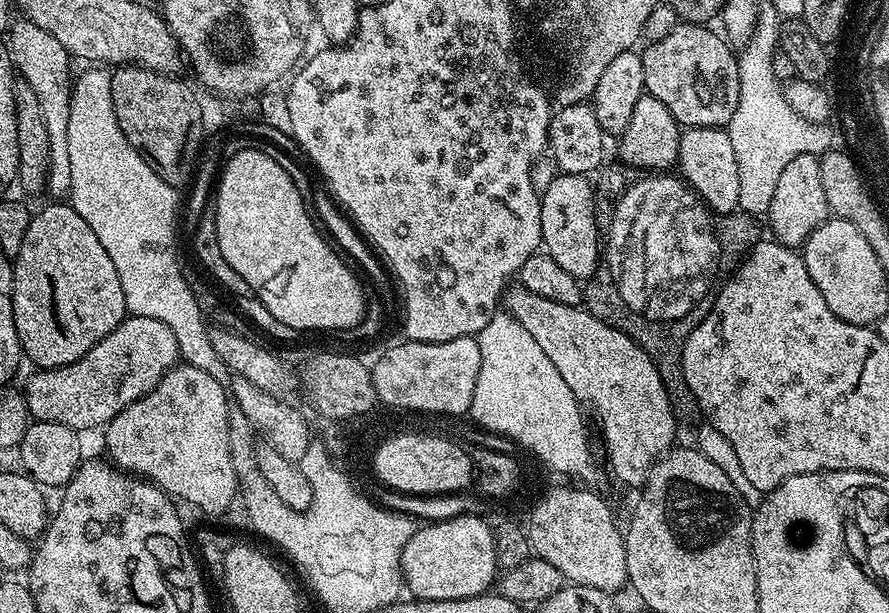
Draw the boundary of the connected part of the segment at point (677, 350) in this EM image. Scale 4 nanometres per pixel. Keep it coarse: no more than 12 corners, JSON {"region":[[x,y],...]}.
{"region":[[620,304],[584,306],[655,362],[681,421],[700,407],[681,366],[690,324],[648,324]]}

